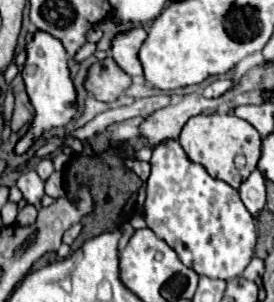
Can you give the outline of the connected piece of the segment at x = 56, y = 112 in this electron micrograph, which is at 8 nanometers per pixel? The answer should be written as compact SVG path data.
M34 30L32 40L26 44L26 54L28 54L28 60L22 68L22 78L24 78L26 92L28 92L28 98L30 98L36 114L34 114L34 122L32 122L28 134L16 144L16 154L24 154L42 132L56 128L56 126L66 126L76 114L76 102L74 102L76 92L74 92L74 84L70 80L68 54L66 54L62 42L48 32Z

